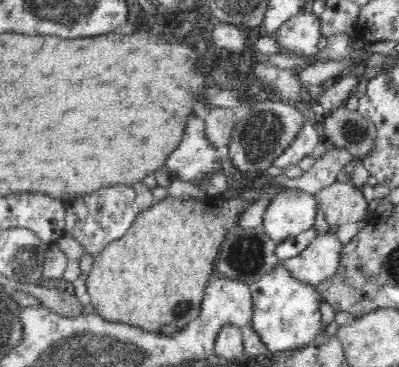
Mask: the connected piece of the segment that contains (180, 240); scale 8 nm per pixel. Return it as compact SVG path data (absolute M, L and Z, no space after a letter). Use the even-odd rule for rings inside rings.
M226 191L219 196L207 194L207 200L199 203L191 200L191 198L185 201L182 200L182 198L173 198L169 195L166 199L153 203L148 207L148 210L140 212L124 236L112 240L103 249L103 252L94 255L92 267L86 279L86 294L91 298L91 304L93 305L95 312L97 312L100 317L103 317L105 320L111 321L112 323L131 324L131 326L134 326L135 328L142 328L147 332L162 333L163 335L181 332L187 324L194 321L201 312L200 307L203 301L204 289L209 283L208 278L215 270L214 262L217 250L219 250L219 246L221 246L221 242L223 242L225 236L231 232L232 227L238 226L240 215L245 212L245 208L248 206L248 202L235 197L231 198L231 200L229 198L229 201L227 201L224 196L225 194L227 194Z

